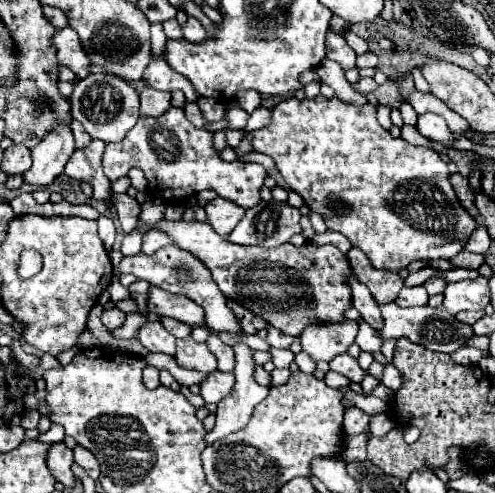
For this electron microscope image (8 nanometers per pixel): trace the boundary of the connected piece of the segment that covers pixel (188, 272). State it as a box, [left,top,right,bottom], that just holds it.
[117,245,243,335]

